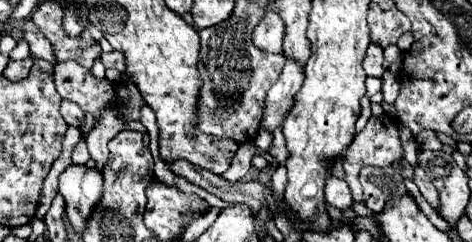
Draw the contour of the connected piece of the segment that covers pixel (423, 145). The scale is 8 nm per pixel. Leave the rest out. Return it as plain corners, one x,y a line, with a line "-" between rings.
422,131
422,135
416,137
418,149
441,149
442,141
436,137
434,131

